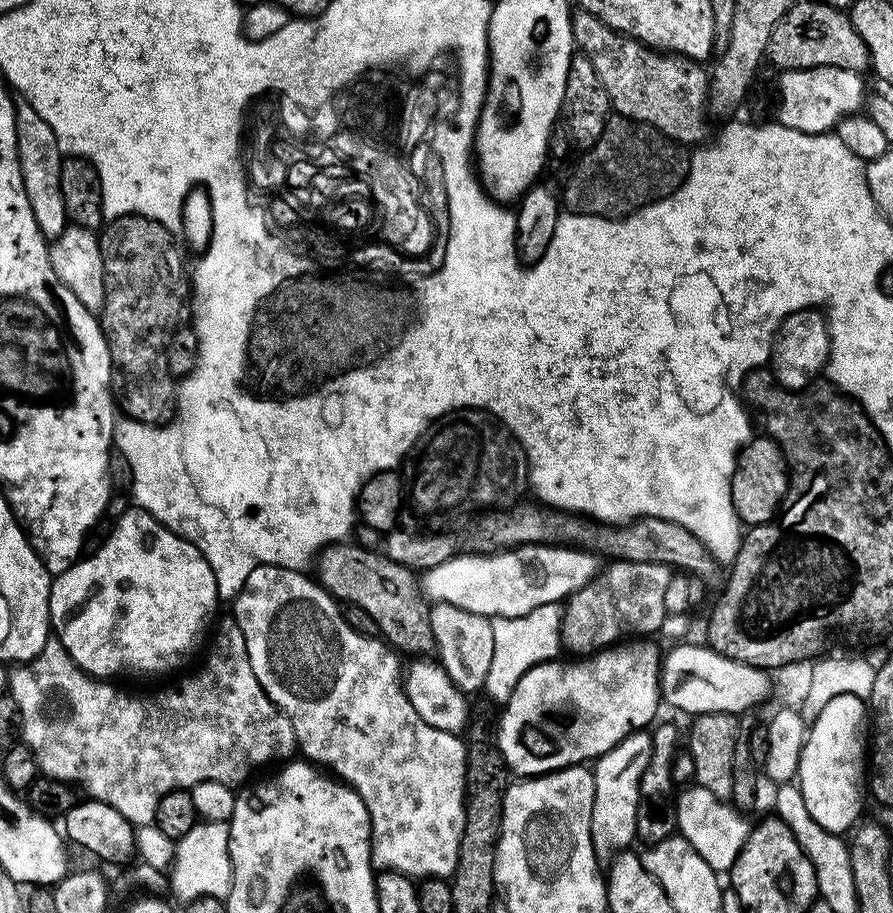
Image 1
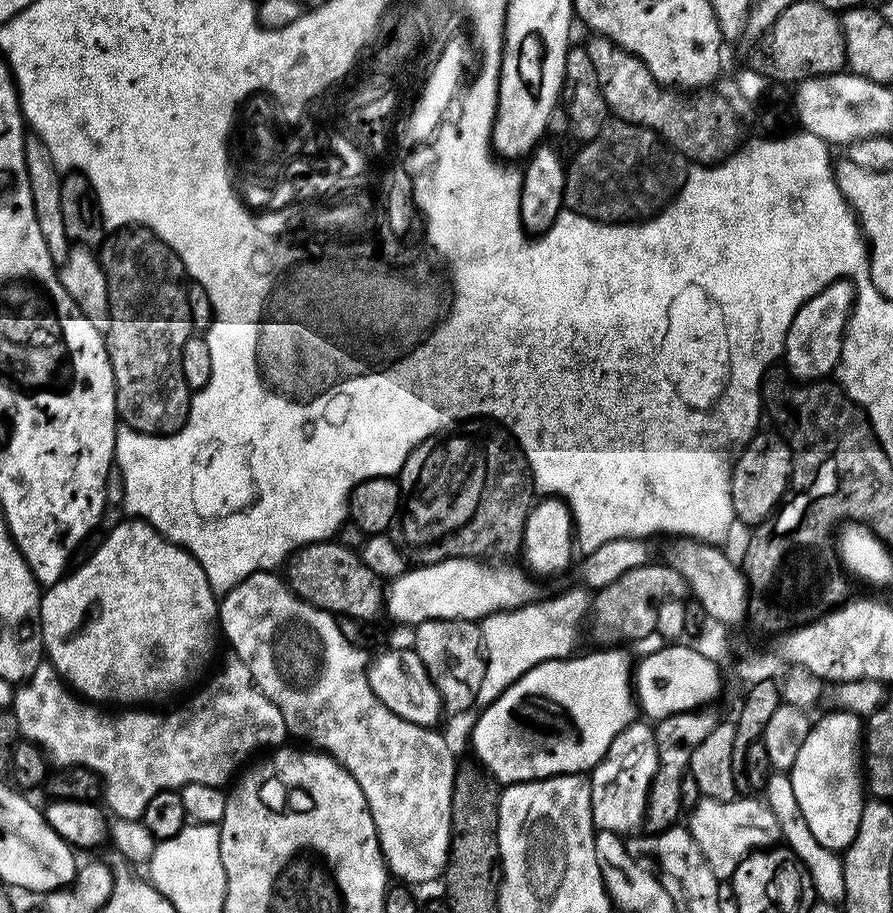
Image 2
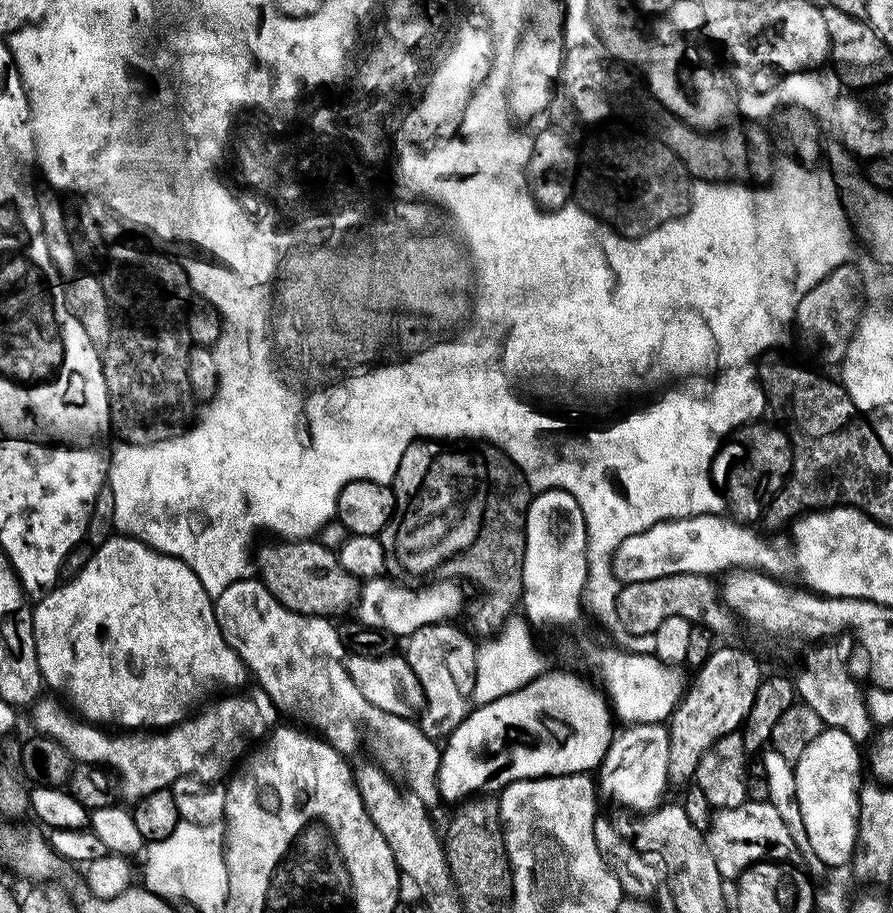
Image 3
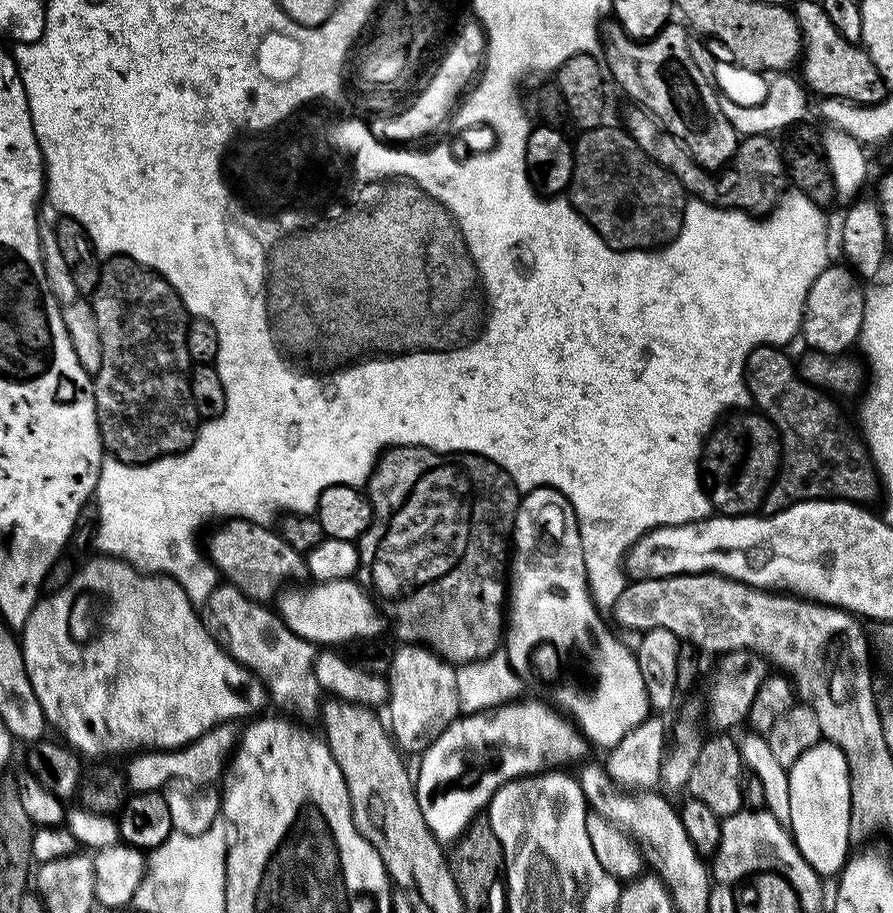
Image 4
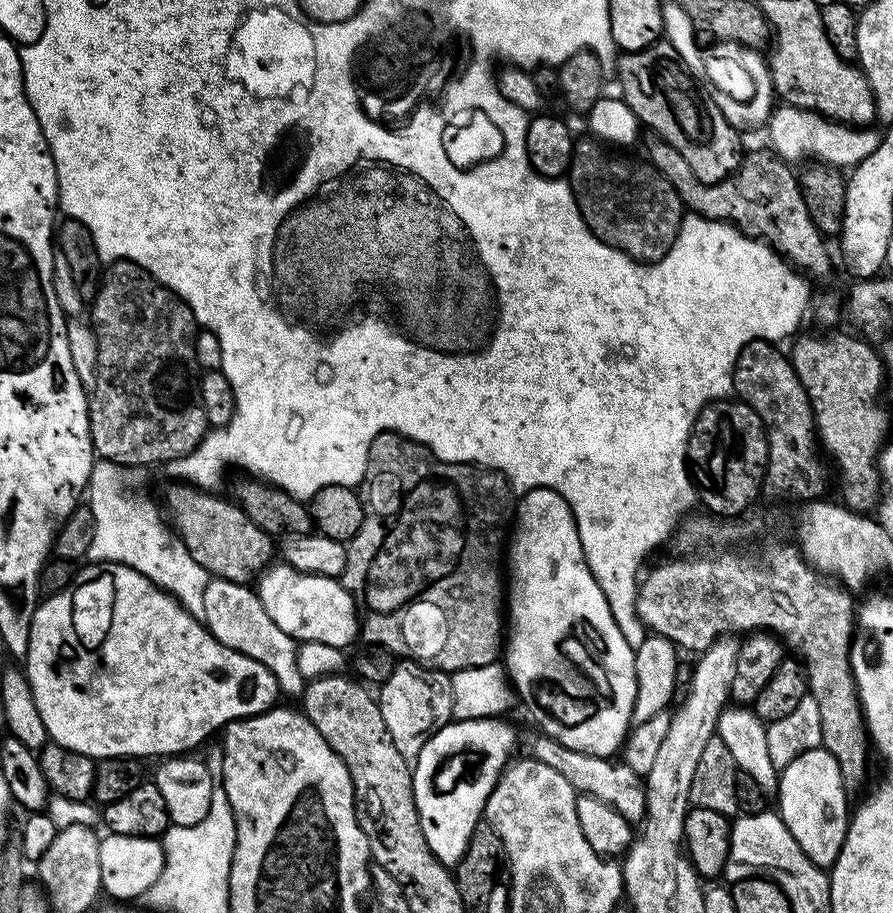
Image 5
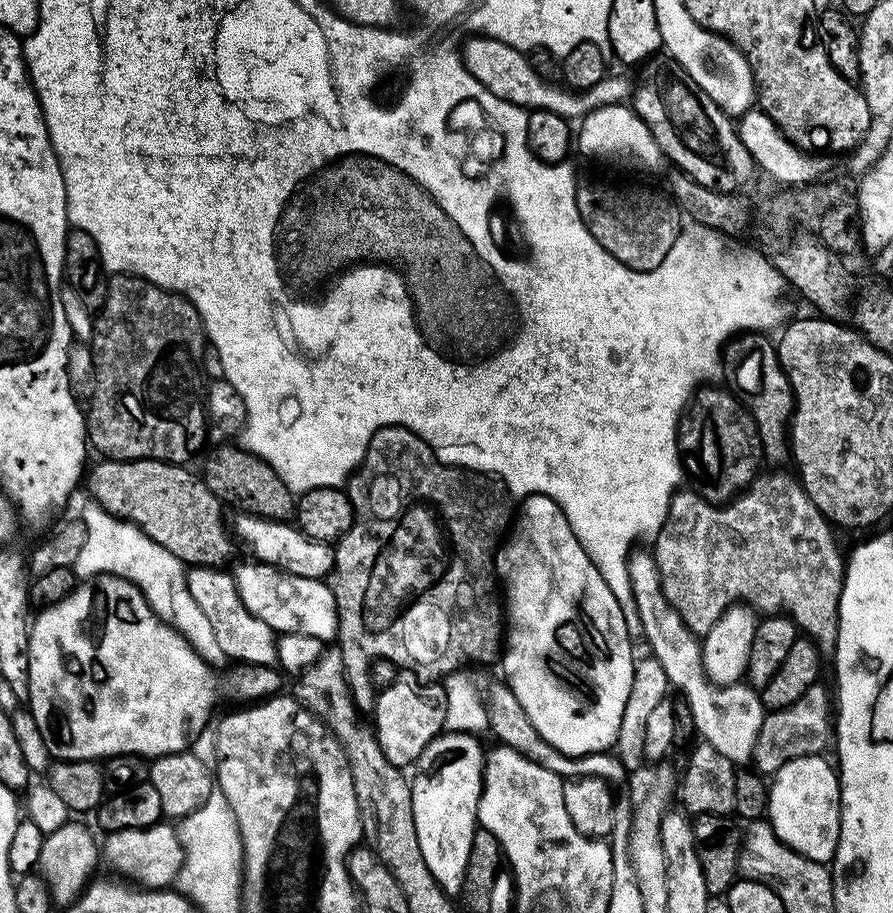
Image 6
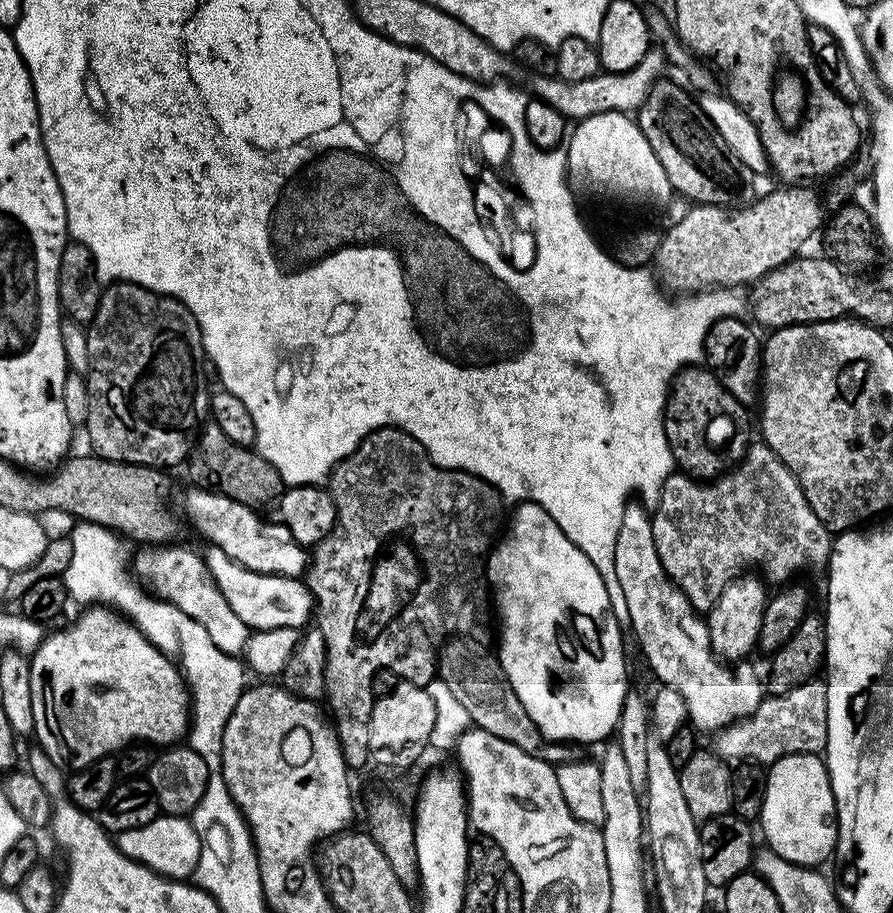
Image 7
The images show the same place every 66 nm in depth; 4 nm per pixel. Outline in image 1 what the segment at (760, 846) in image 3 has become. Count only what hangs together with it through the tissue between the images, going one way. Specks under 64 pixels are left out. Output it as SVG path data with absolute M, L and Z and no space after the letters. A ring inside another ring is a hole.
M695 782L681 787L674 800L676 810L676 826L679 835L684 837L702 858L706 858L706 866L710 866L718 874L731 873L734 862L742 850L750 831L748 816L733 807L728 800L720 800L710 790Z

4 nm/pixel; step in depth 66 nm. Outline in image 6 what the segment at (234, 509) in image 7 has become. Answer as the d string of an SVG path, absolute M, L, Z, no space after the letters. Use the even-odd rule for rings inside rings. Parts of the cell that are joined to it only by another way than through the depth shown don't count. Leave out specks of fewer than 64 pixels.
M235 513L232 532L250 546L254 557L263 564L270 564L287 574L310 579L325 579L333 568L335 551L325 541L312 540L295 525L283 522L264 520L248 513Z

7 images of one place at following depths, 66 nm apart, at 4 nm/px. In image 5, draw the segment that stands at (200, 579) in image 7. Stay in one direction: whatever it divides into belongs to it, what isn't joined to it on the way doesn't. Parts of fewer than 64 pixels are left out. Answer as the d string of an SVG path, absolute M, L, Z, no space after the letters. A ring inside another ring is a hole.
M209 579L205 594L205 616L202 620L215 640L262 662L262 666L266 666L266 670L270 670L270 674L278 678L278 686L285 697L299 697L303 693L306 681L298 670L297 641L274 624L263 609L257 593L249 585Z

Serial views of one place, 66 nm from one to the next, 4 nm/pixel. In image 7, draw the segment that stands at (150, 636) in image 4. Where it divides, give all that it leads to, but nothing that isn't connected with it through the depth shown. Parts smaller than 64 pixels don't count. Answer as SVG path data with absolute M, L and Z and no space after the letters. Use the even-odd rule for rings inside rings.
M88 606L76 620L76 628L64 628L61 632L49 631L44 639L40 641L36 651L31 653L29 666L30 670L30 701L33 702L33 726L35 728L34 740L44 753L51 760L59 762L61 765L73 764L71 767L76 770L83 770L96 763L119 753L121 750L143 742L145 745L164 744L160 746L172 746L176 740L185 735L190 727L190 697L186 687L185 679L181 675L181 669L160 649L156 648L139 631L136 625L125 618L119 611L113 610L108 606Z

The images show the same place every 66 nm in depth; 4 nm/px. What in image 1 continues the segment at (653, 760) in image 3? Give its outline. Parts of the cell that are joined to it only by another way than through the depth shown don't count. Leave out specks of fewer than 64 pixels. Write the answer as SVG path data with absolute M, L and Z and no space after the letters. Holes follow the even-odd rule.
M647 731L631 732L618 746L595 761L592 777L594 778L594 810L590 818L590 842L597 857L608 858L614 850L624 850L628 843L636 840L636 818L640 801L640 783L642 774L650 762L652 738Z

